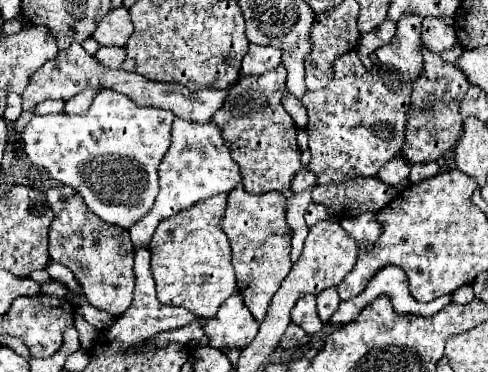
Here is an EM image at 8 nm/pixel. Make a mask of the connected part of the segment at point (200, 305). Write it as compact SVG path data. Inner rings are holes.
M212 196L192 208L180 210L176 216L160 220L148 250L152 254L152 274L162 304L182 306L198 316L214 318L220 304L238 290L230 264L230 242L220 226L226 200L228 196Z

